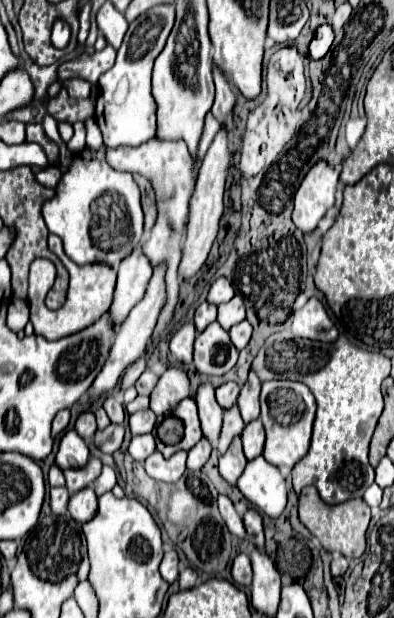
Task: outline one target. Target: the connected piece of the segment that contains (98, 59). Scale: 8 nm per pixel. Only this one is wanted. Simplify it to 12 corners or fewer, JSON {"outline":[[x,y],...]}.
{"outline":[[108,44],[94,56],[60,64],[58,80],[80,76],[96,84],[116,60]]}

